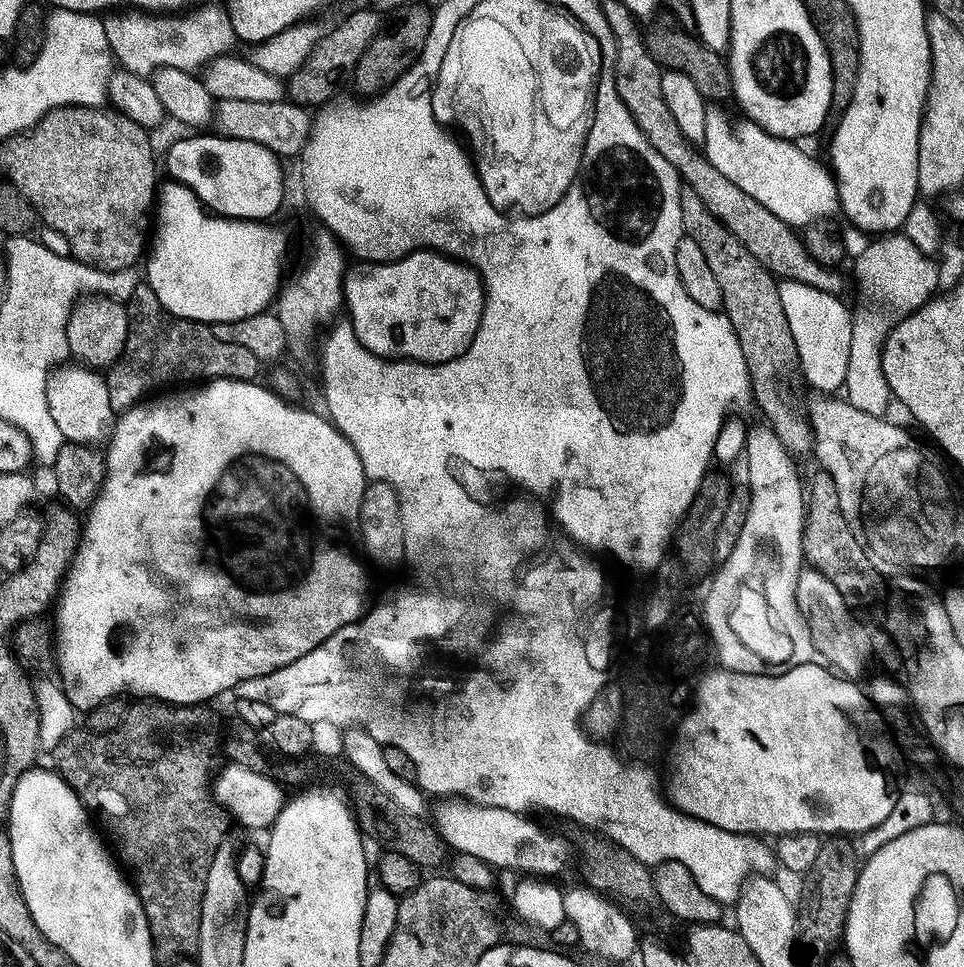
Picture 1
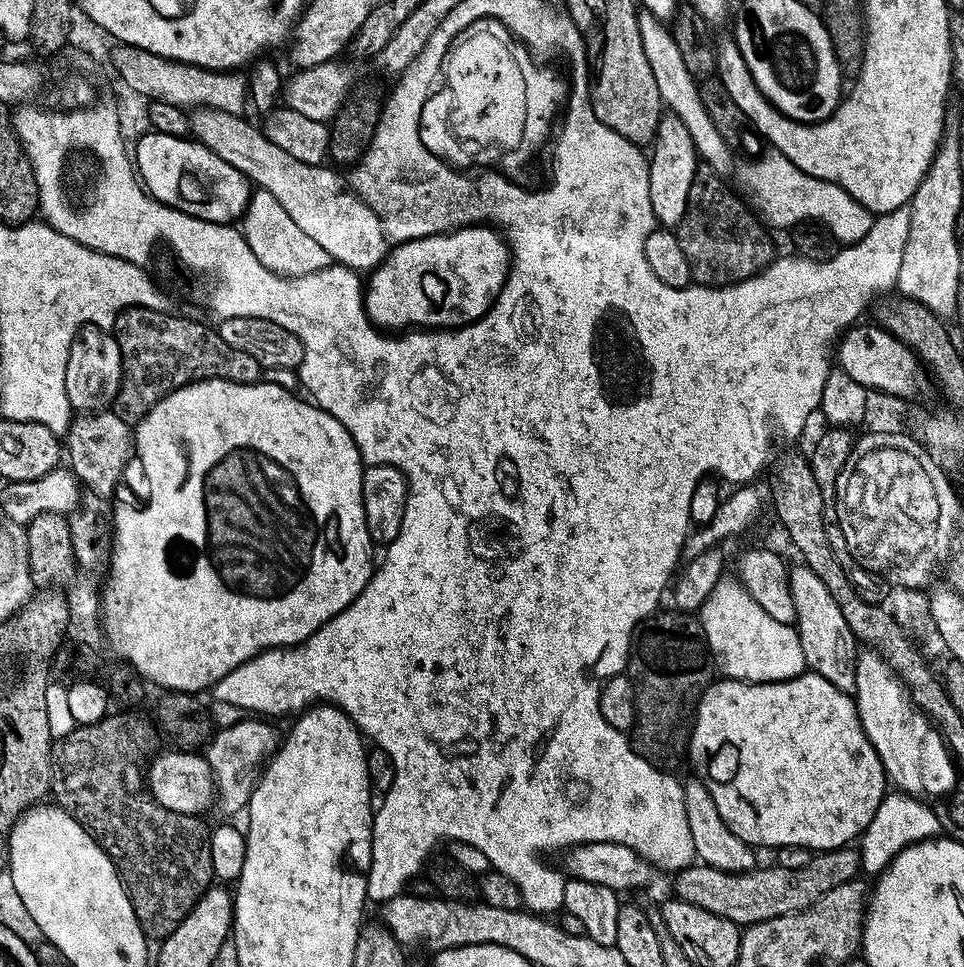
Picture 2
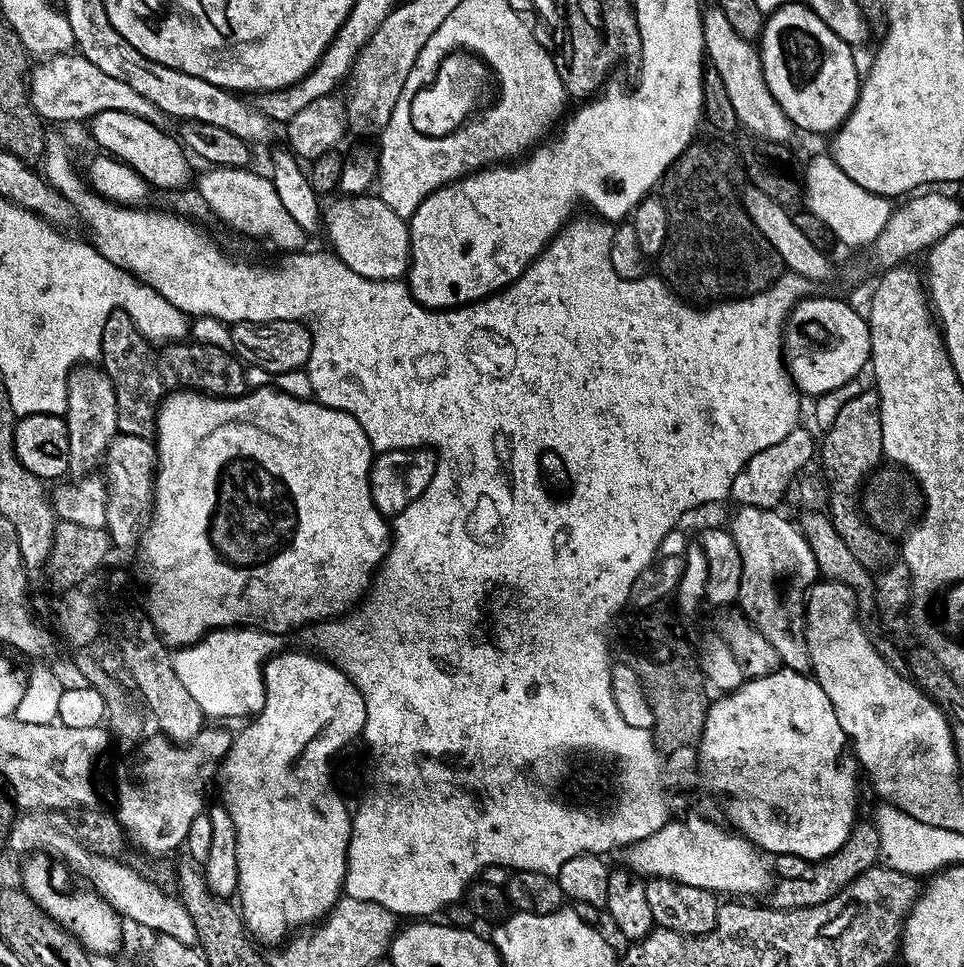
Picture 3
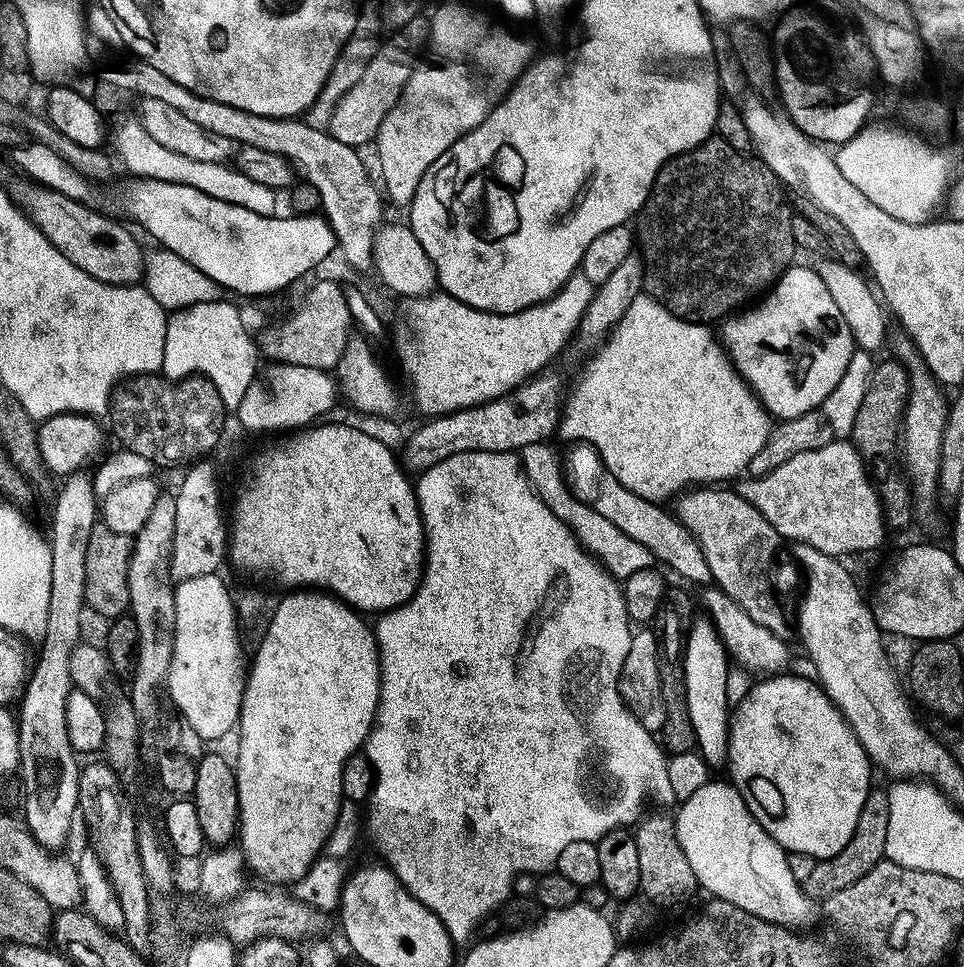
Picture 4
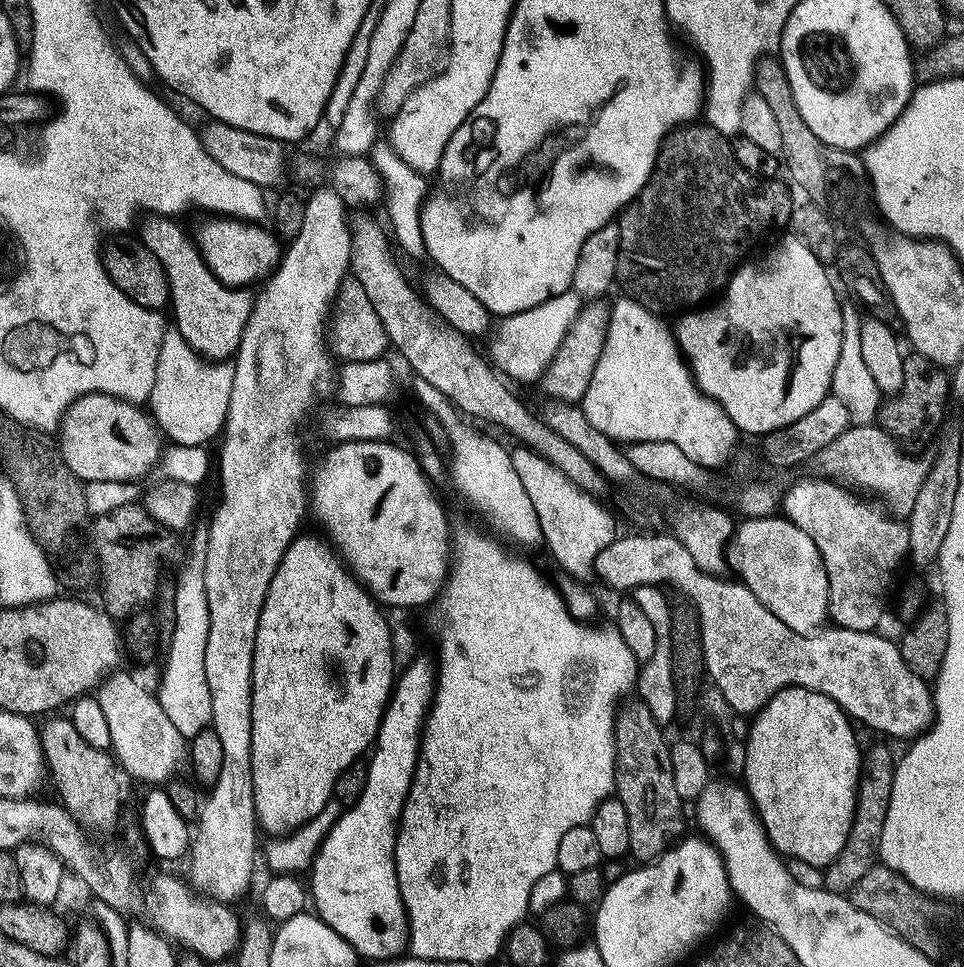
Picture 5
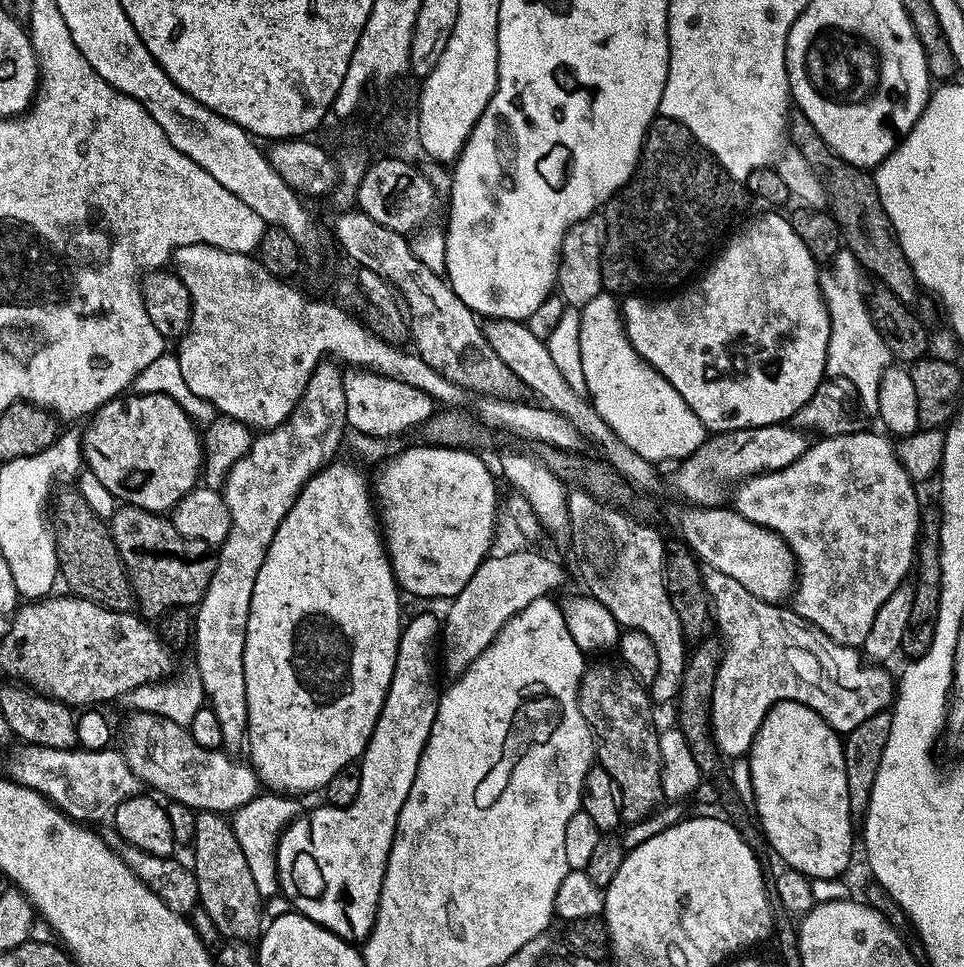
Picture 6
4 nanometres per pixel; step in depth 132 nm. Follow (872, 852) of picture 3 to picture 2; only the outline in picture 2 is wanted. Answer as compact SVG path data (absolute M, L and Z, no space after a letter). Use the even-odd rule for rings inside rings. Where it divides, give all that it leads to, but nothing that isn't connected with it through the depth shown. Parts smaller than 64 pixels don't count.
M852 846L817 851L810 863L798 870L771 867L761 869L756 866L749 872L727 872L703 862L693 862L675 873L674 896L677 900L702 906L702 910L710 910L710 914L718 914L722 918L730 918L730 922L747 926L806 910L814 906L822 894L834 890L834 886L848 884L862 872L859 851Z

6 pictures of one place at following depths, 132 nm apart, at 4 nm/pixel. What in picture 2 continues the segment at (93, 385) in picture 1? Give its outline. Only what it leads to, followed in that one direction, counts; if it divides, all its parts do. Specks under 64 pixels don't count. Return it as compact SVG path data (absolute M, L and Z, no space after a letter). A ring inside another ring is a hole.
M111 410L77 415L68 426L66 460L71 472L87 491L112 498L120 479L124 476L124 467L127 466L128 459L133 459L133 456L133 425L122 422L122 418L118 418Z

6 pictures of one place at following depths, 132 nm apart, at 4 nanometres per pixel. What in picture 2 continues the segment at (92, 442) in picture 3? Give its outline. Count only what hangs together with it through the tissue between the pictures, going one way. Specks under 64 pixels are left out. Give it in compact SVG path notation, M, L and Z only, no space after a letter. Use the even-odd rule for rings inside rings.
M81 328L73 338L66 358L66 398L70 398L73 413L91 414L111 409L121 382L122 354L115 335L102 328Z

